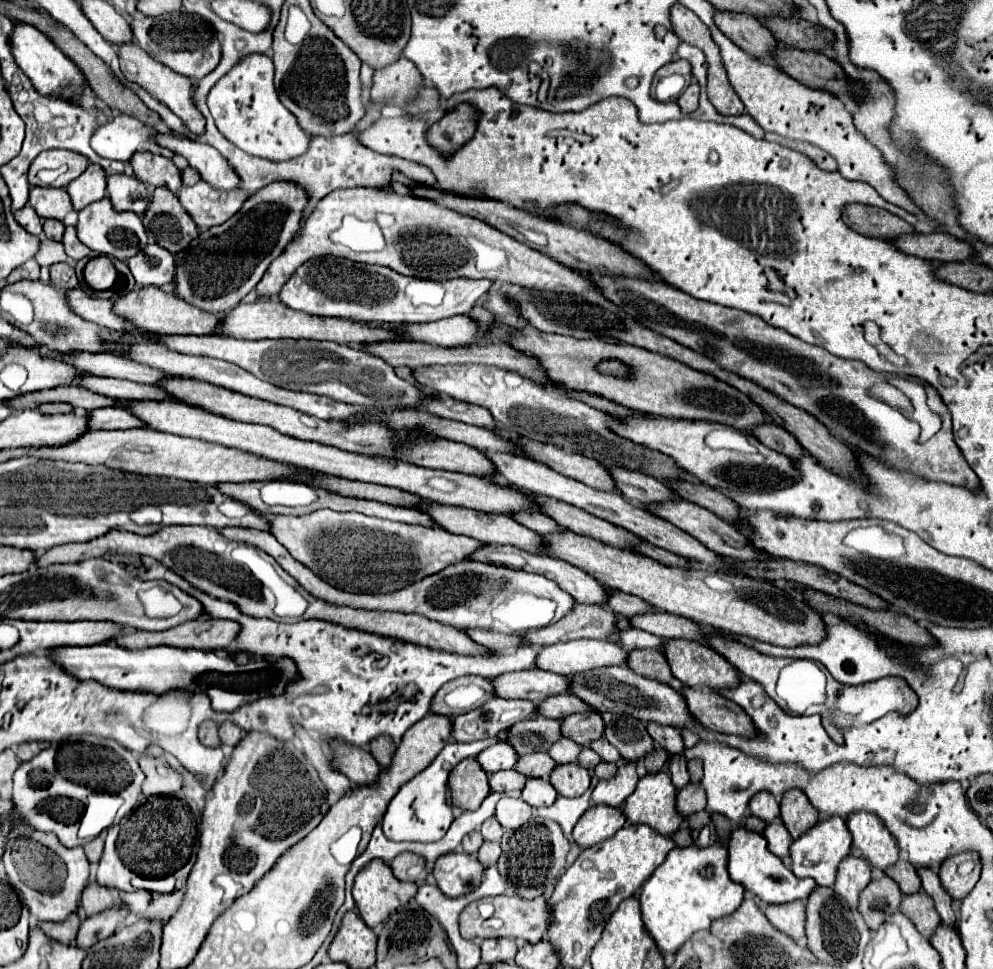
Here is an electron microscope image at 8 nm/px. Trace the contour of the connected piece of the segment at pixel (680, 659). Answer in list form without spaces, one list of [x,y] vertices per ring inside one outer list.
[[[665,640],[663,654],[671,674],[685,686],[719,690],[721,686],[733,686],[733,682],[737,682],[737,670],[701,642]]]

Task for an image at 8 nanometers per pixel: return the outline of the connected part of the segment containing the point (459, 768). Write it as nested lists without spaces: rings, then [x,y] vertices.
[[[467,758],[459,762],[449,774],[449,790],[451,804],[461,810],[477,810],[485,796],[491,792],[487,774],[475,762],[475,758]]]

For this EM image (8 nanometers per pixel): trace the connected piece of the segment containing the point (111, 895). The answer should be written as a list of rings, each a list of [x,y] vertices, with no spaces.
[[[89,880],[83,894],[81,894],[81,906],[87,912],[87,916],[95,914],[95,912],[101,912],[109,906],[117,906],[117,902],[121,902],[119,890],[101,886],[95,880]]]

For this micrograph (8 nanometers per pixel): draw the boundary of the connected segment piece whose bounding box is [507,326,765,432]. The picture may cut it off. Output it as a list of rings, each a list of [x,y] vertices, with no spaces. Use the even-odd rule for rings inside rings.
[[[523,326],[513,330],[509,342],[515,350],[533,356],[539,360],[545,376],[551,378],[553,384],[559,384],[567,390],[581,390],[601,398],[607,398],[619,406],[627,406],[645,414],[665,414],[669,418],[693,418],[727,424],[731,428],[743,430],[755,424],[765,422],[763,410],[749,400],[749,396],[741,394],[733,386],[713,378],[711,374],[693,370],[673,358],[653,354],[649,350],[629,346],[629,344],[611,344],[603,340],[577,340],[565,338],[559,334],[541,334],[533,330],[533,326]],[[603,360],[619,360],[629,370],[633,370],[627,378],[617,378],[609,374],[601,374],[597,366]]]

